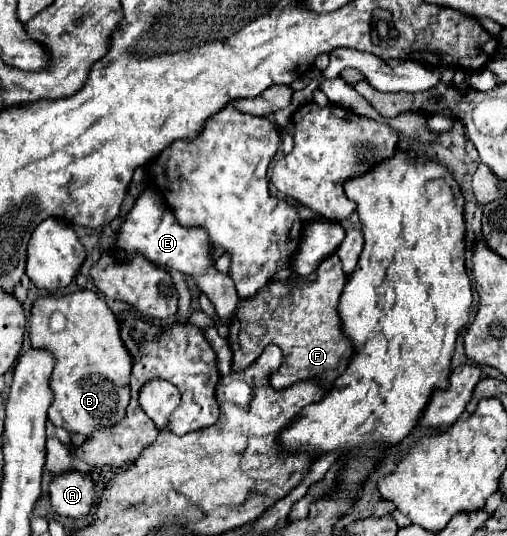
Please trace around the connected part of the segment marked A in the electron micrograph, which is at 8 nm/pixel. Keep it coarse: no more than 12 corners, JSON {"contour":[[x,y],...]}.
{"contour":[[62,473],[50,503],[62,517],[84,519],[94,507],[94,481]]}

